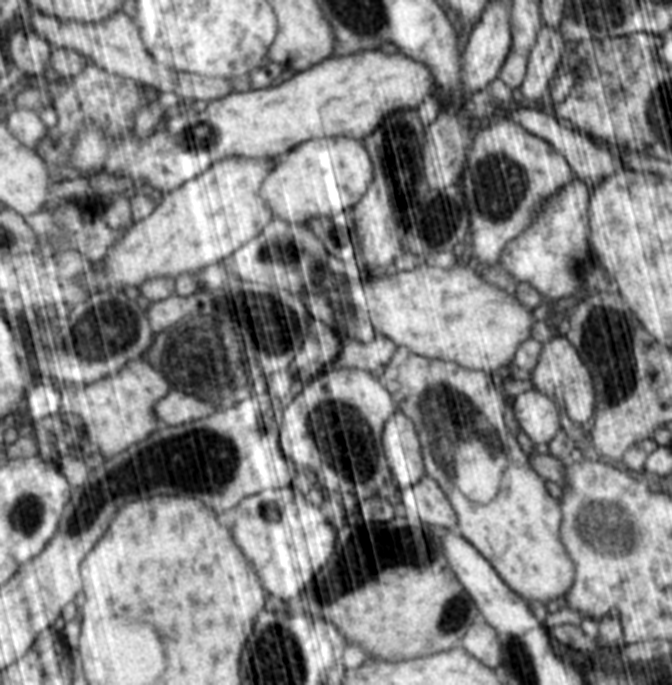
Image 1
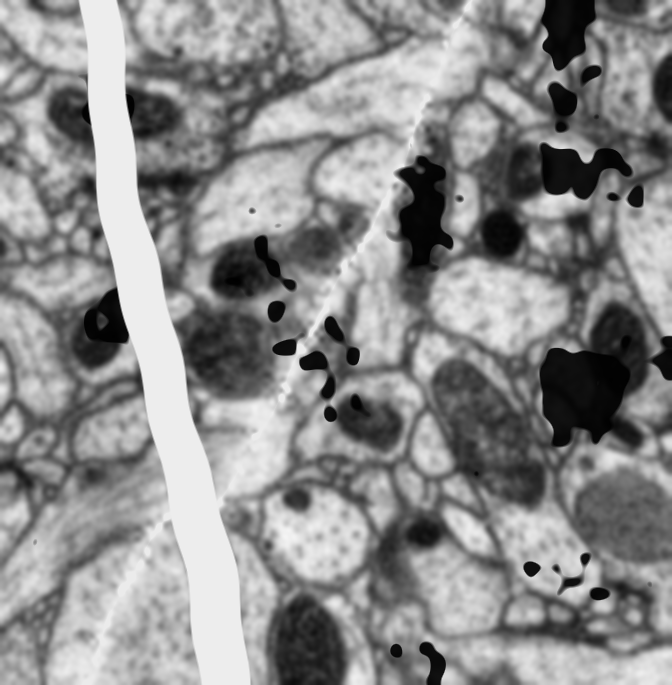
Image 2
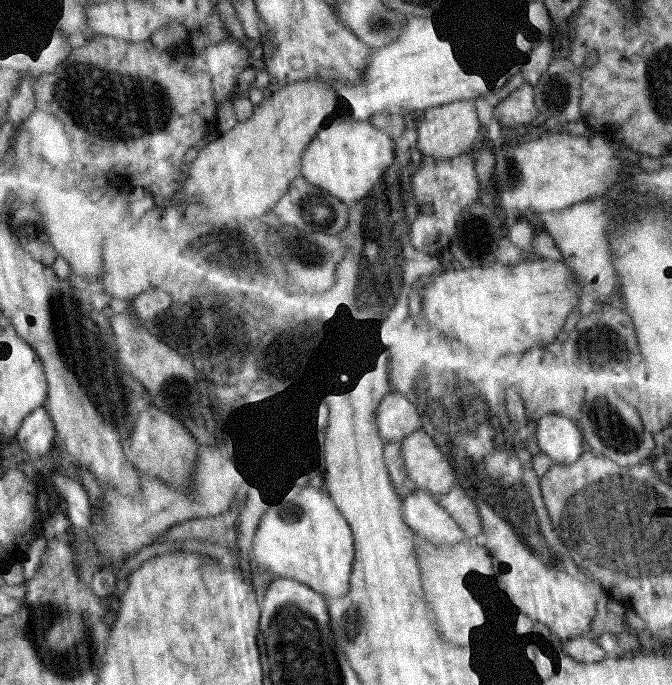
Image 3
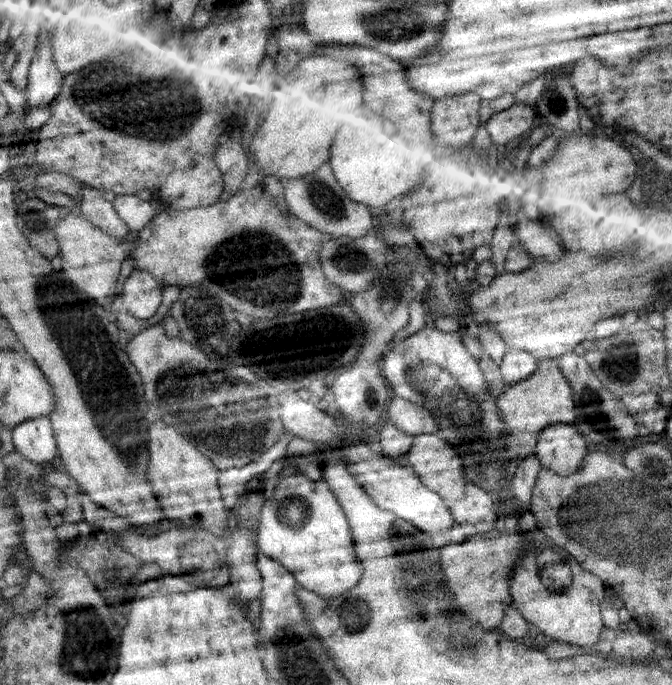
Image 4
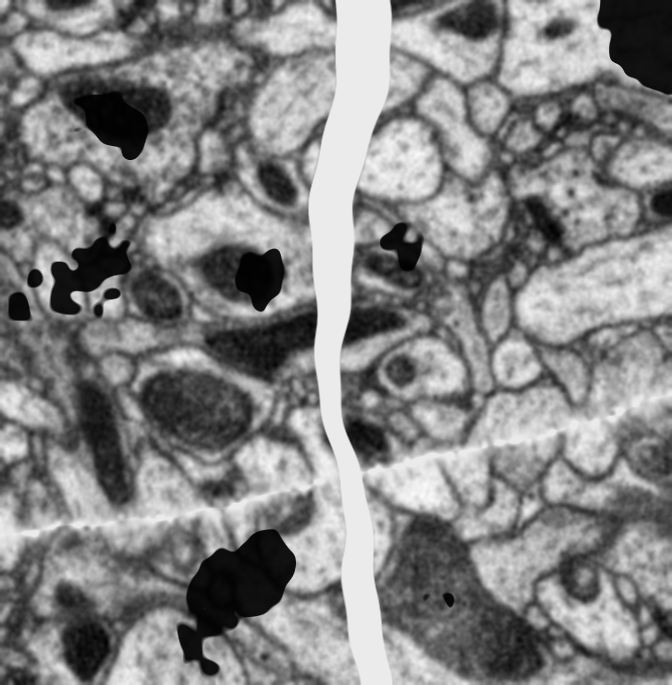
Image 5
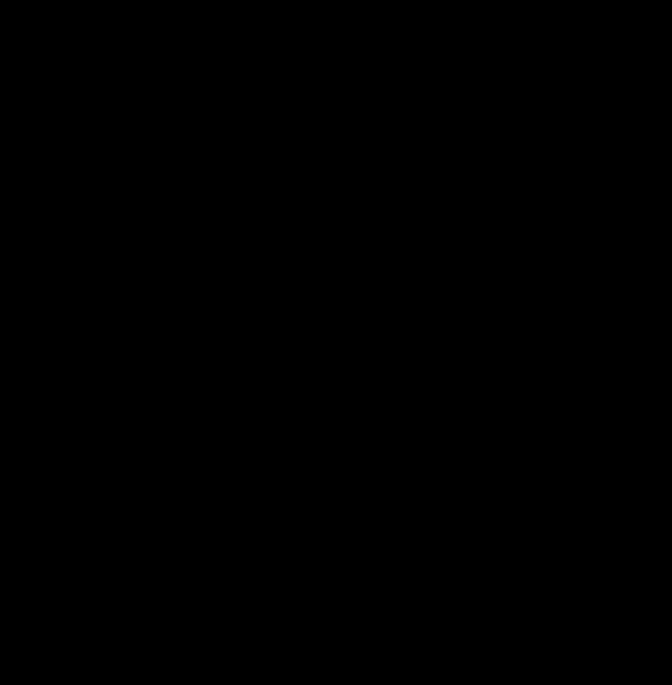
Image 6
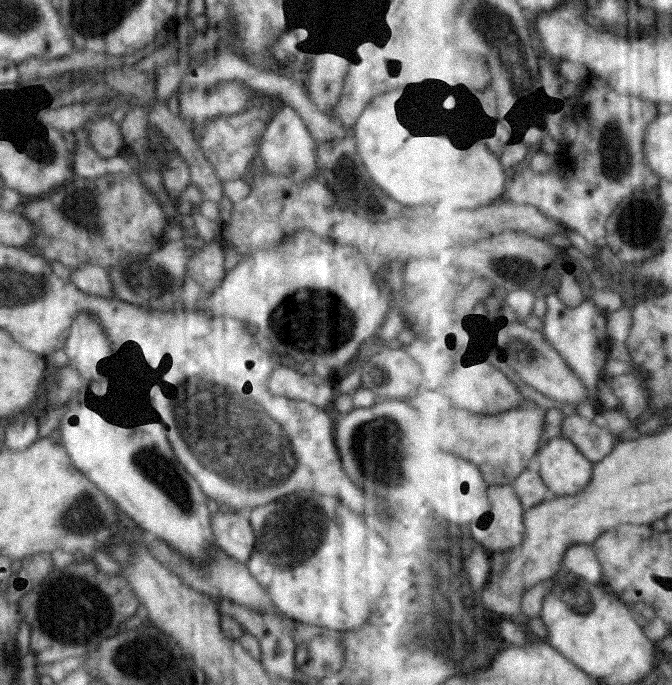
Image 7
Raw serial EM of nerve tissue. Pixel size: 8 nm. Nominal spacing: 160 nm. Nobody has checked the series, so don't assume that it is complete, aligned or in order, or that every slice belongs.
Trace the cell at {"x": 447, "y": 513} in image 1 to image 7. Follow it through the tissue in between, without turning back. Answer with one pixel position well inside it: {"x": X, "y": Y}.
{"x": 502, "y": 529}

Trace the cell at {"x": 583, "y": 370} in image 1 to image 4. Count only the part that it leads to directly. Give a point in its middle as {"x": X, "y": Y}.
{"x": 546, "y": 397}

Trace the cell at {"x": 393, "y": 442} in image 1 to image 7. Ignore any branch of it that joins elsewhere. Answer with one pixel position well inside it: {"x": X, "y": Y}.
{"x": 452, "y": 487}

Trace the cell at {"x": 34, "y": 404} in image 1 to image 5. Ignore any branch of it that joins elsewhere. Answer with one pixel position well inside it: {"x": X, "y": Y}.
{"x": 11, "y": 444}

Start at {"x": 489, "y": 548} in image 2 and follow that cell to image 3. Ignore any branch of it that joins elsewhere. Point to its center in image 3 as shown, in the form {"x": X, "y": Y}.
{"x": 420, "y": 513}

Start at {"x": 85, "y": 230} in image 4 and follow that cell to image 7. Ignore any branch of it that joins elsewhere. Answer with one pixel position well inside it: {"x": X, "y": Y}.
{"x": 89, "y": 350}

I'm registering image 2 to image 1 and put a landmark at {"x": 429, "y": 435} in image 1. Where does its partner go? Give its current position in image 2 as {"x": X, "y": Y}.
{"x": 452, "y": 425}

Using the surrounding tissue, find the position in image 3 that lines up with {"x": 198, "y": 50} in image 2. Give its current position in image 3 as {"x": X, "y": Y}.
{"x": 170, "y": 44}

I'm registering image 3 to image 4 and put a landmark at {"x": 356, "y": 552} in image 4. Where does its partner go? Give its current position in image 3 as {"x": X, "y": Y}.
{"x": 358, "y": 553}

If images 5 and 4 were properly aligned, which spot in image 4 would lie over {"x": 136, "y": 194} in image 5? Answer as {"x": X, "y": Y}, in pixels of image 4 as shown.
{"x": 175, "y": 193}

